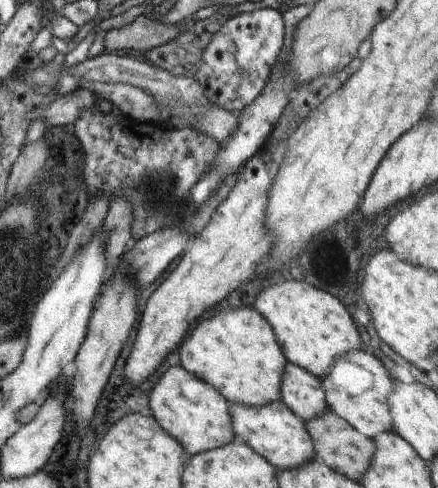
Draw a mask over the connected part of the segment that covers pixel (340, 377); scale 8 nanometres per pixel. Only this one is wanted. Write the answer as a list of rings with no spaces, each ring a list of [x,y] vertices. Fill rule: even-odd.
[[[365,350],[346,352],[334,360],[332,372],[321,380],[328,409],[346,420],[364,437],[374,439],[377,435],[393,431],[388,400],[394,378],[390,377],[390,372],[376,356]]]

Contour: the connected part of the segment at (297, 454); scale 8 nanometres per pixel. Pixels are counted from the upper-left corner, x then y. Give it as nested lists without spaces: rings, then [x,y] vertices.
[[[282,400],[270,402],[260,408],[233,403],[230,407],[230,418],[236,440],[245,443],[276,470],[297,468],[315,458],[303,421]]]

